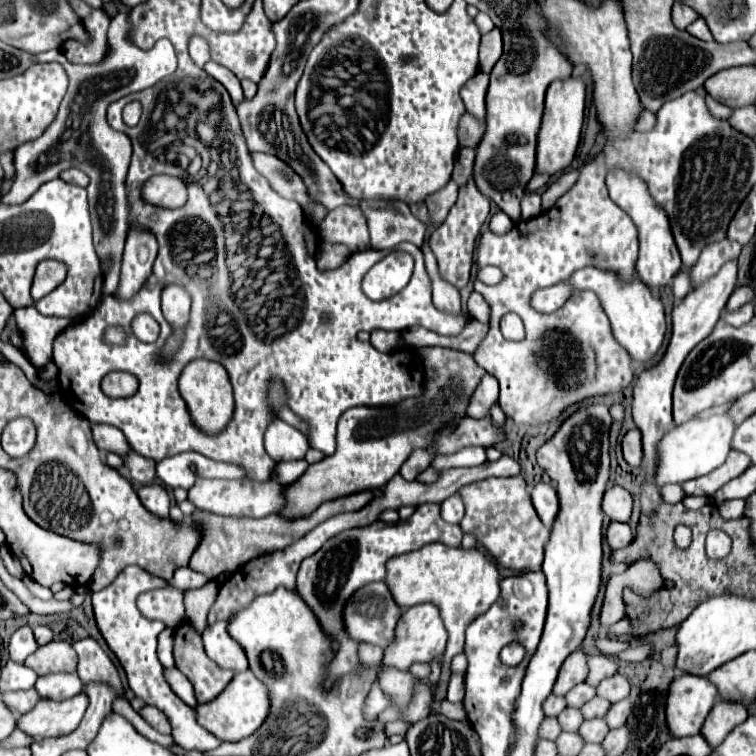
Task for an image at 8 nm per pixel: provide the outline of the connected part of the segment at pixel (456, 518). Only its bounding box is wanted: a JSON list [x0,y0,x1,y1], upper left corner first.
[441,495,465,525]

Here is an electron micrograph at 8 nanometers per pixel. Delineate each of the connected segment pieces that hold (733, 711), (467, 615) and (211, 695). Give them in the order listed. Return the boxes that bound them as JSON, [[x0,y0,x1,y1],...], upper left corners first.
[[701,701,749,747],[385,543,499,703],[173,623,233,703]]

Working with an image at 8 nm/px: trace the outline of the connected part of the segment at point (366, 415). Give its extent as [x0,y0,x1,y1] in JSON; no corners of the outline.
[283,347,485,517]

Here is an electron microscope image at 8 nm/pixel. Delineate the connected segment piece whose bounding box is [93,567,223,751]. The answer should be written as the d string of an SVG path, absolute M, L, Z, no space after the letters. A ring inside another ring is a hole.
M129 567L109 587L93 593L93 611L95 611L99 631L105 637L111 651L117 655L119 663L123 665L127 679L129 679L129 687L135 693L135 697L139 697L145 705L157 707L159 711L163 711L169 717L175 743L187 751L189 749L195 749L195 751L217 749L223 741L199 725L195 709L185 705L171 691L169 683L165 681L161 663L157 661L157 653L155 653L157 635L165 629L165 623L151 623L147 617L137 613L137 597L141 593L145 593L149 589L157 589L157 587L161 587L161 579L149 575L141 567Z

